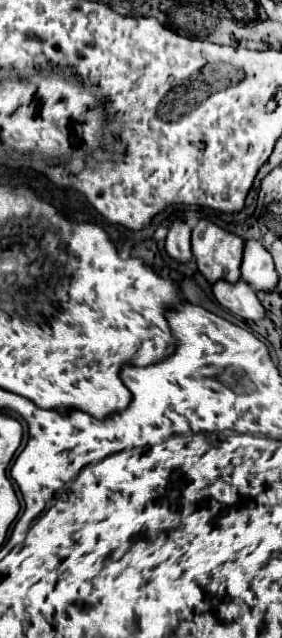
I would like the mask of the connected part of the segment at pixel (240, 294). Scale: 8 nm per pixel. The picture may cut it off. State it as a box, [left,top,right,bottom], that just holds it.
[214,279,264,321]

